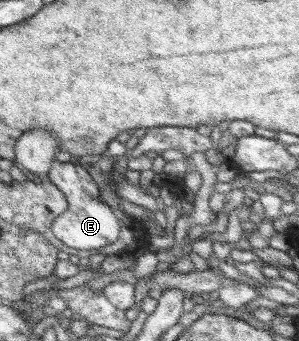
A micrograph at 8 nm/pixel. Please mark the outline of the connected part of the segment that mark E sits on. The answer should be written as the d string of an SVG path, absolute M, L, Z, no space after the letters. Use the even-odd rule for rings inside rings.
M55 160L48 172L48 179L65 196L68 207L52 222L52 233L65 246L77 250L101 249L105 245L114 243L119 236L120 229L111 210L99 199L101 188L82 164L60 162Z

